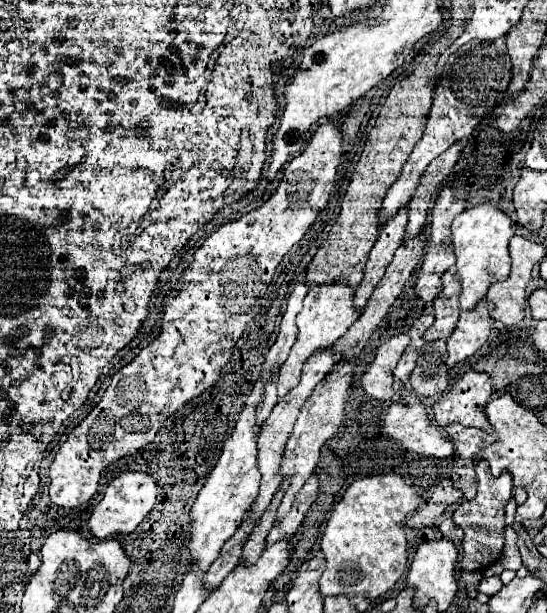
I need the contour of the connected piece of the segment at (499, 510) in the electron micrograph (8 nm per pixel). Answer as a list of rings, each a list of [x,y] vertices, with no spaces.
[[[479,461],[475,465],[475,471],[477,471],[477,481],[479,481],[477,497],[473,501],[461,503],[453,513],[455,525],[459,525],[465,531],[463,543],[461,543],[463,547],[461,569],[465,571],[481,571],[483,567],[499,561],[503,541],[505,541],[505,505],[509,503],[511,491],[513,491],[511,475],[503,473],[501,477],[493,477],[487,461]]]

